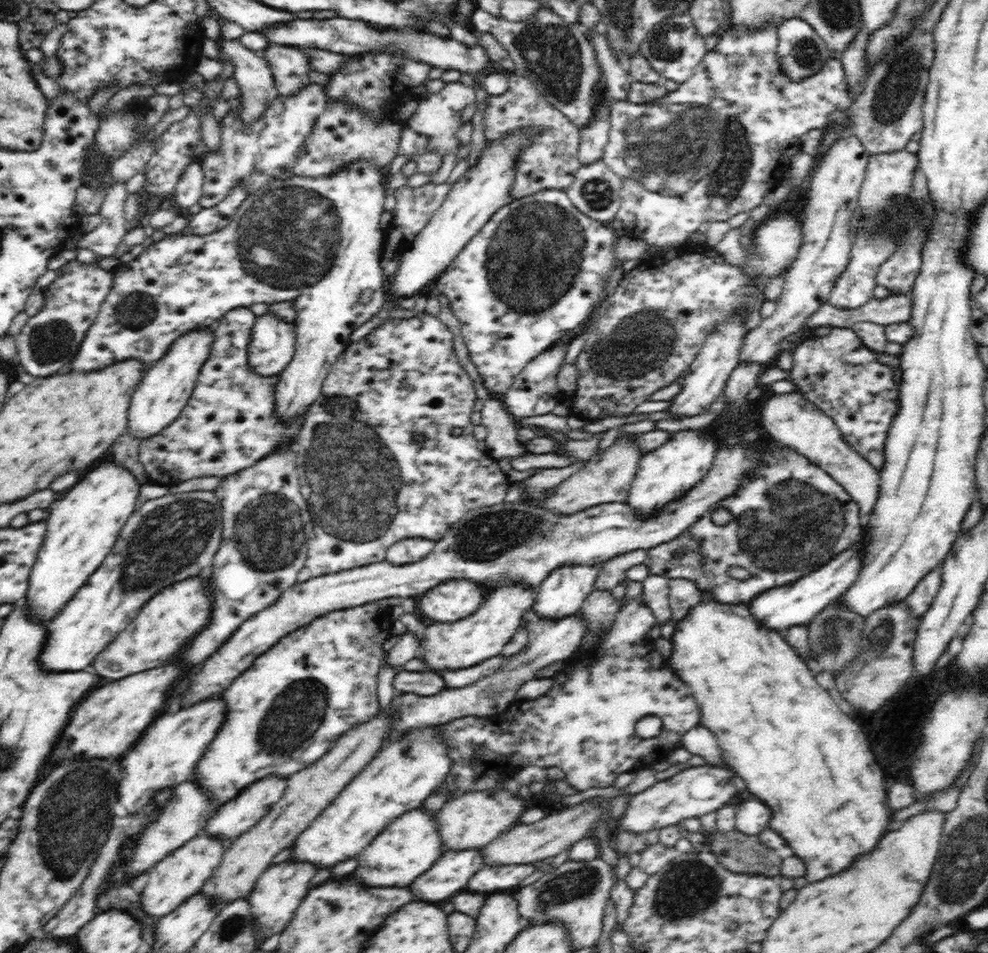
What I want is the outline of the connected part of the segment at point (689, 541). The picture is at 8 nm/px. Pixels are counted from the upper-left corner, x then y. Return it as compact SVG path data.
M684 531L669 541L647 551L648 560L643 564L648 568L649 574L690 581L700 578L704 574L703 553L692 533Z

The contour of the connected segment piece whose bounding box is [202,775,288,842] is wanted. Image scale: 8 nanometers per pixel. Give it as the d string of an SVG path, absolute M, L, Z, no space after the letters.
M268 775L256 782L250 783L233 799L219 806L219 809L207 820L202 832L210 835L210 837L218 837L218 839L232 842L233 839L239 837L249 828L252 828L263 818L268 812L268 809L270 809L276 801L281 799L287 784L288 779L286 777L280 777L280 775Z

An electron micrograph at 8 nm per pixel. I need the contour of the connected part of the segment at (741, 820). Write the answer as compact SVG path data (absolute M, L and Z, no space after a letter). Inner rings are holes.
M760 799L744 801L736 808L735 828L741 833L758 835L769 827L770 816L770 808Z

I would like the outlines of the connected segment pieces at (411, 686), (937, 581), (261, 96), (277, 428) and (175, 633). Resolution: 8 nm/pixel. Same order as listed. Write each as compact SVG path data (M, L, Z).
M402 669L394 675L391 690L418 696L432 696L446 687L448 686L437 672L432 670L412 672Z
M942 566L931 570L920 579L914 590L911 590L905 598L904 601L915 618L924 618L942 584L941 576Z
M220 37L217 43L223 59L234 65L233 78L236 80L239 88L240 109L238 113L240 113L240 121L249 125L263 115L268 103L274 97L280 95L274 86L274 75L272 75L268 63L261 55L245 48L239 40L226 40Z
M240 307L214 322L212 350L200 368L188 404L158 435L140 441L139 461L149 482L176 485L202 476L223 479L254 466L278 446L295 442L305 415L293 421L280 421L274 409L279 376L260 376L248 365L248 344L256 319L250 308Z
M192 576L192 578L185 578L172 586L160 589L158 594L143 604L137 613L138 616L132 620L132 624L128 624L128 628L119 632L116 638L109 642L99 655L94 657L91 670L104 676L106 680L110 678L110 681L115 681L136 674L136 672L156 668L172 660L174 654L178 654L182 650L182 646L184 646L182 642L192 640L204 627L208 627L212 617L212 600L210 600L204 580L200 576Z

